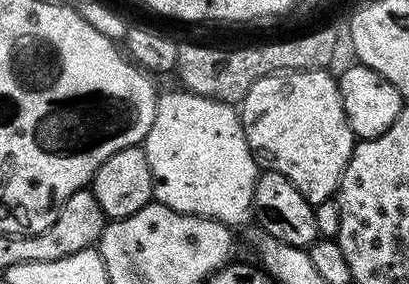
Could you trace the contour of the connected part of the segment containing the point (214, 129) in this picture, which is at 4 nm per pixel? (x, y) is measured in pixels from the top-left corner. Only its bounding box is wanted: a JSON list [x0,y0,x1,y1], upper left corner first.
[143,90,259,225]

